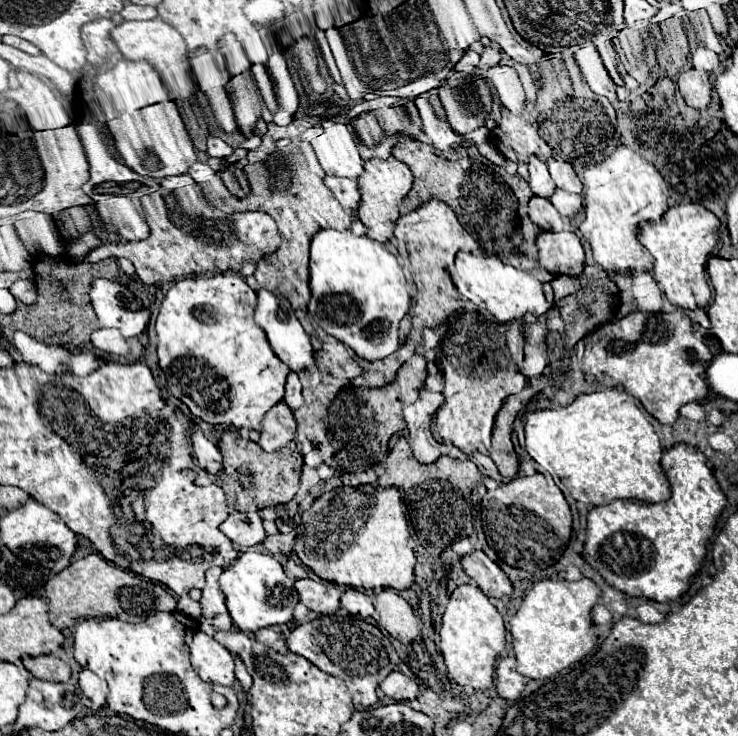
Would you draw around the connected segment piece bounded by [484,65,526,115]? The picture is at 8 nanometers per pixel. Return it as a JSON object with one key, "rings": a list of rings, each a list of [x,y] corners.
{"rings":[[[502,65],[490,67],[484,73],[484,77],[488,77],[492,81],[492,85],[498,91],[498,97],[500,97],[502,105],[510,113],[514,113],[514,115],[522,115],[524,113],[526,97],[524,97],[524,89],[522,89],[520,77],[518,77],[514,67],[502,67]]]}

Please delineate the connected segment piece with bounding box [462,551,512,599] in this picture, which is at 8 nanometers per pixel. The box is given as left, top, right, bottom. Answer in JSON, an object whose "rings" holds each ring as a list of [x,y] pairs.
{"rings":[[[474,551],[466,557],[462,557],[462,567],[466,575],[476,581],[476,585],[488,595],[488,597],[510,597],[512,595],[512,583],[504,575],[500,567],[496,567],[482,551]]]}

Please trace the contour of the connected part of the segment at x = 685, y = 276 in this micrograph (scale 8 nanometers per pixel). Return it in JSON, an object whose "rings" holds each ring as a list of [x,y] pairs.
{"rings":[[[698,203],[670,207],[658,223],[642,223],[638,241],[654,255],[654,279],[668,301],[680,309],[702,309],[710,303],[712,291],[706,283],[706,261],[716,247],[720,221]]]}

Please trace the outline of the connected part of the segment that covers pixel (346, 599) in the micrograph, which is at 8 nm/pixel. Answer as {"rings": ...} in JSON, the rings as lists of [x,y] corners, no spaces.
{"rings":[[[348,587],[342,593],[342,607],[358,619],[370,619],[374,615],[374,605],[372,605],[370,597],[358,589],[352,589],[352,587]]]}

